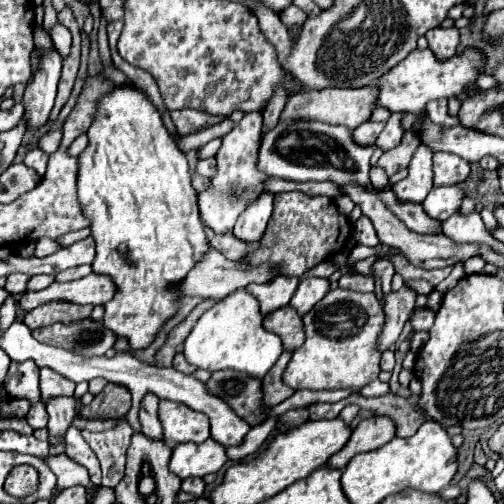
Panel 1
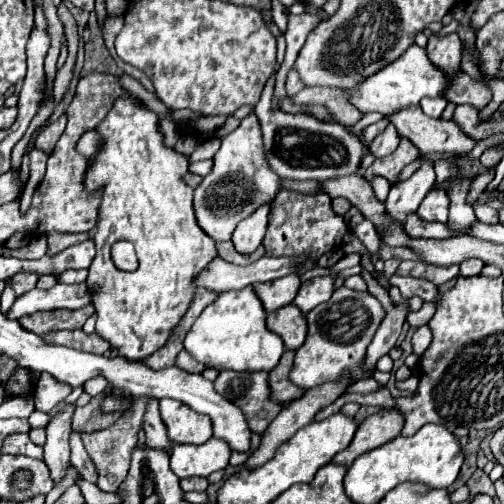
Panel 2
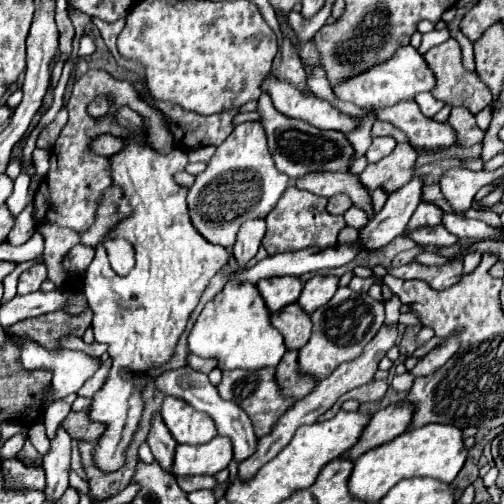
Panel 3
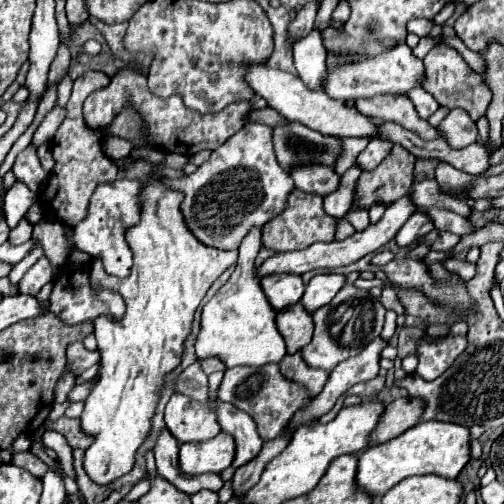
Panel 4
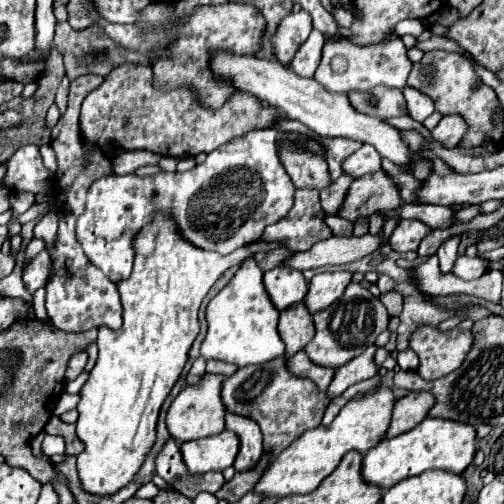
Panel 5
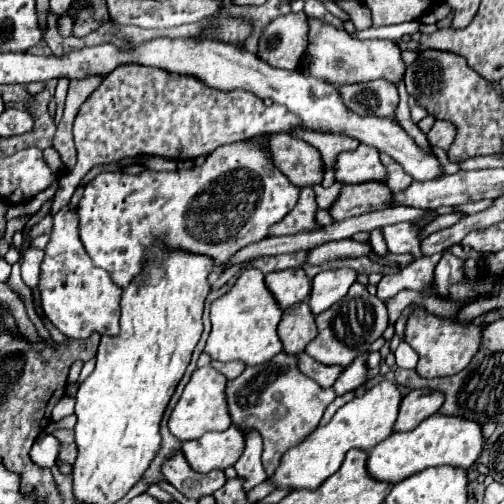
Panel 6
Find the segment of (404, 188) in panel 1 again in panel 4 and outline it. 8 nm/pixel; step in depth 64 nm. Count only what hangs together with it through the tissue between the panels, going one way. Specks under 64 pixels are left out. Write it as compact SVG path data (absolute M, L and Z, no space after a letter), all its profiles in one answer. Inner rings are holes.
M406 192L400 200L394 200L392 204L386 206L386 212L384 216L376 222L376 224L370 224L366 230L362 232L356 232L354 236L346 238L346 240L334 240L334 242L328 242L328 244L312 244L304 250L298 250L298 252L280 252L280 254L274 254L270 256L268 260L264 260L258 268L256 268L256 274L262 278L262 276L268 276L268 274L276 274L276 272L288 272L288 274L304 274L304 272L310 272L310 270L318 270L318 268L338 268L338 266L348 266L356 260L360 260L362 256L366 254L372 254L376 250L380 250L382 246L386 246L394 236L396 232L402 228L404 220L408 220L408 216L412 216L416 210L414 206L414 200L412 200L412 194Z

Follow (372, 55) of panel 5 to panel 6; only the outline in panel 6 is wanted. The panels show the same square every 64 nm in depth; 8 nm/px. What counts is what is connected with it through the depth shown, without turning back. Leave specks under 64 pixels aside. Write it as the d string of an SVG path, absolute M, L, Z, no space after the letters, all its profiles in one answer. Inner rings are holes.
M308 20L308 52L312 56L312 64L308 74L324 80L336 88L344 84L360 84L372 80L388 80L392 84L402 82L406 64L402 60L402 50L394 40L356 40L346 30L336 30L330 24L322 24L318 20Z

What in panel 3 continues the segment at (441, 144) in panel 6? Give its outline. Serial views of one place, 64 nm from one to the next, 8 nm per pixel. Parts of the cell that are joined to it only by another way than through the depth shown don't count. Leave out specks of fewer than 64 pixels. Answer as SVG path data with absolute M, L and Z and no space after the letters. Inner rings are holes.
M452 108L448 124L458 132L460 146L472 146L484 140L484 130L478 128L476 116L468 112L468 108Z

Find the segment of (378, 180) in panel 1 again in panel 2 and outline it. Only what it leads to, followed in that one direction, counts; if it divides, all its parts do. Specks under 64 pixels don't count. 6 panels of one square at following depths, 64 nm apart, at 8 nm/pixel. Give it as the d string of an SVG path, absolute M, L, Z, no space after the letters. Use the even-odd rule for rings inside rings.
M374 176L370 184L372 184L372 188L374 188L374 194L384 202L386 196L388 196L388 190L390 190L390 182L388 182L384 176Z

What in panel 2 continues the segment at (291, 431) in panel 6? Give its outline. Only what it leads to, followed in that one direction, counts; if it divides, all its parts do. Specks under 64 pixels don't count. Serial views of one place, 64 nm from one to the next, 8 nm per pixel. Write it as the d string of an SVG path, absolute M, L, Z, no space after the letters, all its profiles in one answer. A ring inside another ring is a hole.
M222 370L214 380L214 388L220 396L244 412L252 432L262 434L282 410L280 404L274 404L270 400L268 372Z

